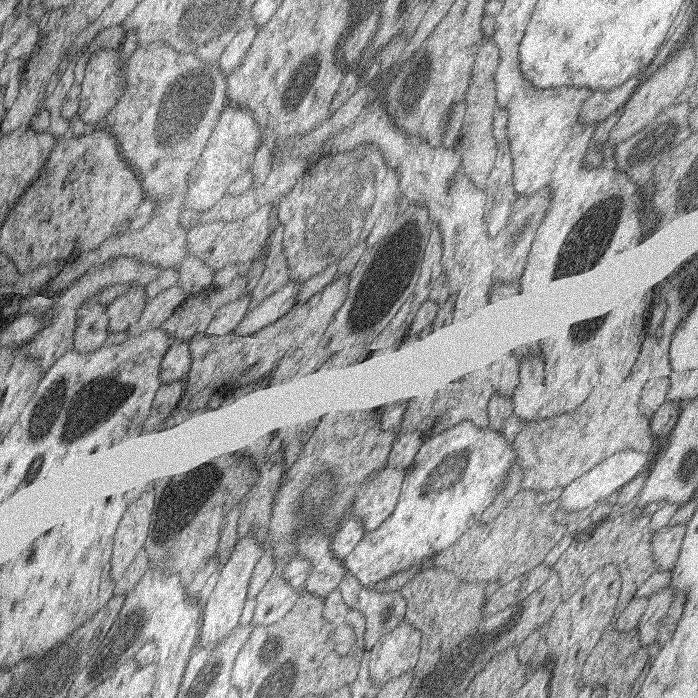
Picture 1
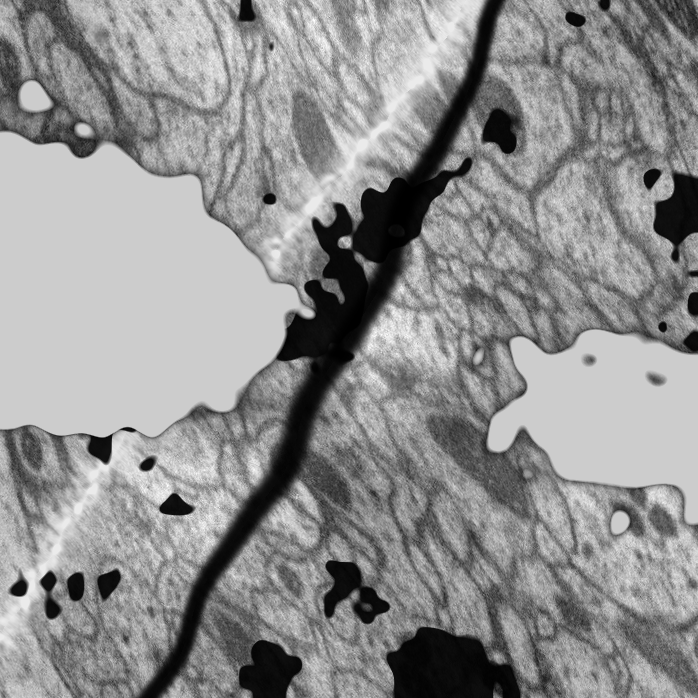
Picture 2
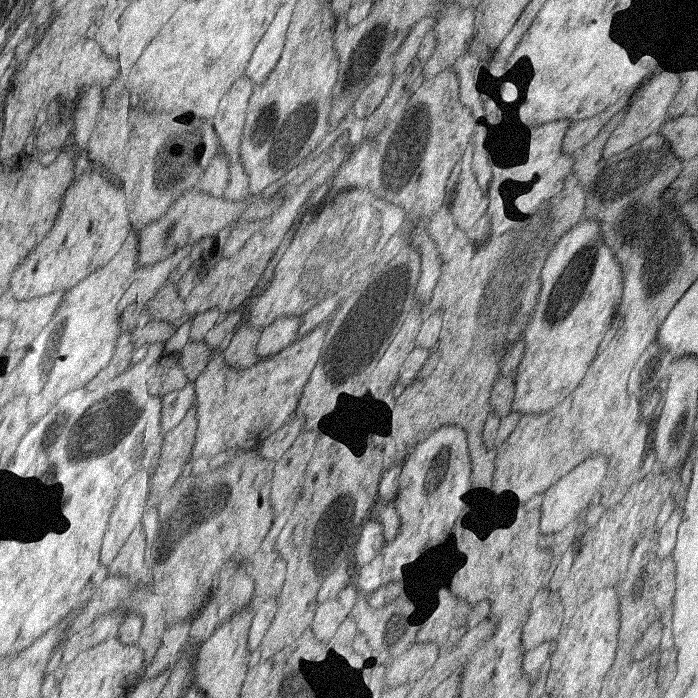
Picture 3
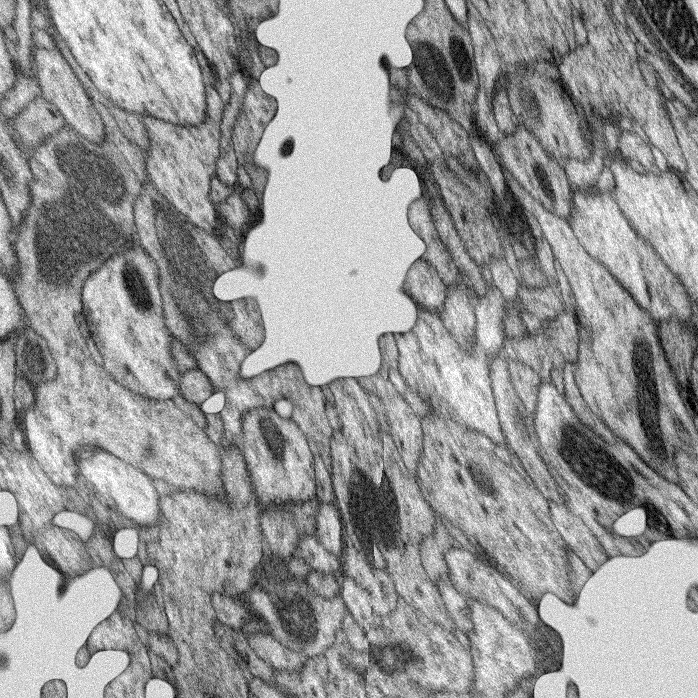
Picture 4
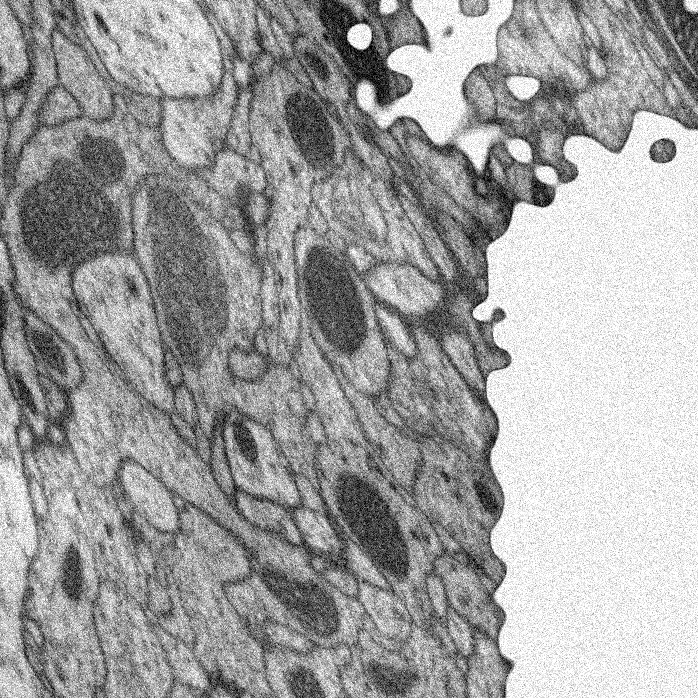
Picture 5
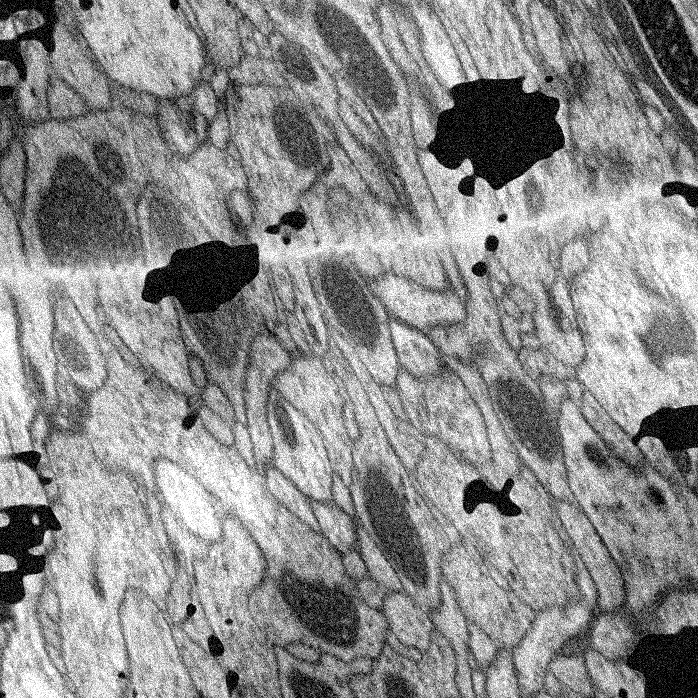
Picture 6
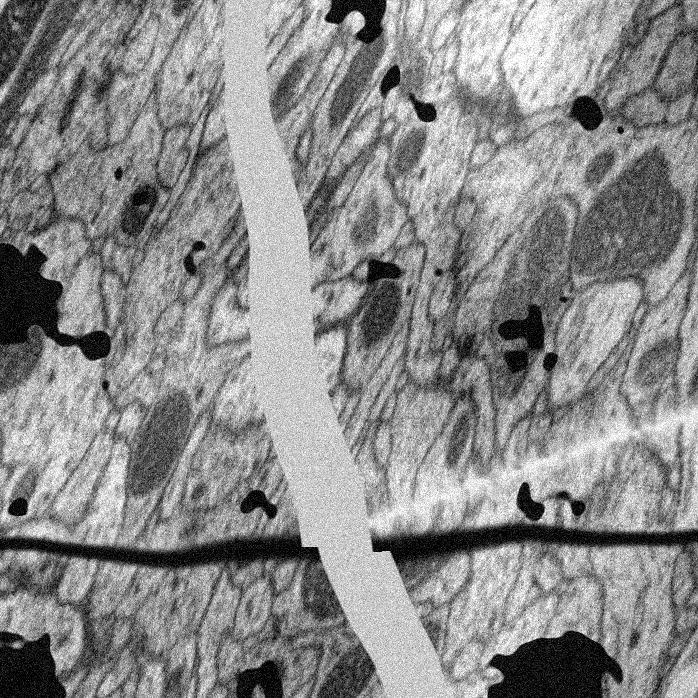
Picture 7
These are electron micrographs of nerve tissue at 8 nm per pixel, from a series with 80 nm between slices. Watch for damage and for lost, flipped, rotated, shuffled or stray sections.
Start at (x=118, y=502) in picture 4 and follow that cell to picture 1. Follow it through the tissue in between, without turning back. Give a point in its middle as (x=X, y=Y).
(x=595, y=486)

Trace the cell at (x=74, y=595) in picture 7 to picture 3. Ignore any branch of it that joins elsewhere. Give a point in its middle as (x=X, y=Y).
(x=128, y=509)

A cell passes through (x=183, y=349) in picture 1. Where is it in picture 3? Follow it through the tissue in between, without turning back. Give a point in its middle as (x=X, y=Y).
(x=175, y=406)

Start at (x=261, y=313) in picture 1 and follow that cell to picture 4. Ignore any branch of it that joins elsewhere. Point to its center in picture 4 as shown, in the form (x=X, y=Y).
(x=416, y=278)

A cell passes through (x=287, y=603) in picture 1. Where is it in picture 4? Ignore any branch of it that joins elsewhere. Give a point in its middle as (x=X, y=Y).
(x=385, y=495)

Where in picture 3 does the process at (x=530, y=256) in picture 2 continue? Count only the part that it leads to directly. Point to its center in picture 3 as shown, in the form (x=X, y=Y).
(x=167, y=307)

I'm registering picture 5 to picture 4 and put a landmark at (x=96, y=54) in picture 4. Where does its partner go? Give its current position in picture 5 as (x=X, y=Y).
(x=108, y=38)

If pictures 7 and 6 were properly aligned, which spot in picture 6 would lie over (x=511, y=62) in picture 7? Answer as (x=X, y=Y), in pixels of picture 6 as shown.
(x=199, y=57)

